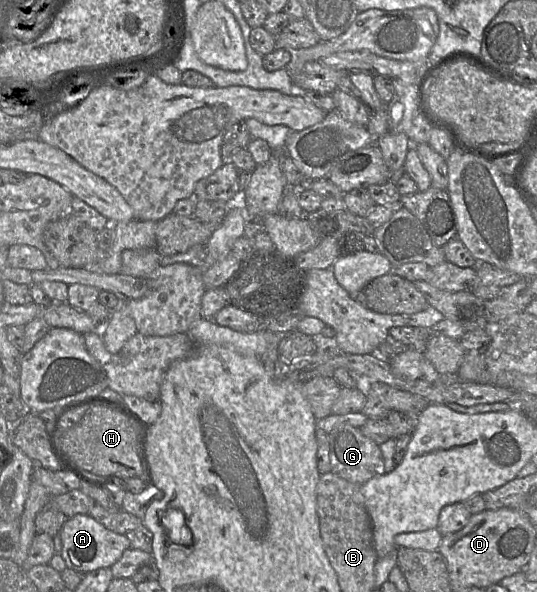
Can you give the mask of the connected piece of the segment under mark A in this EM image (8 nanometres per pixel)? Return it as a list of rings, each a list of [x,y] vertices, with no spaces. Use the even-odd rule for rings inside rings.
[[[77,514],[68,518],[62,526],[60,538],[61,556],[67,568],[81,573],[89,573],[105,567],[110,568],[121,558],[125,550],[131,548],[126,534],[118,534],[107,529],[89,514]]]

